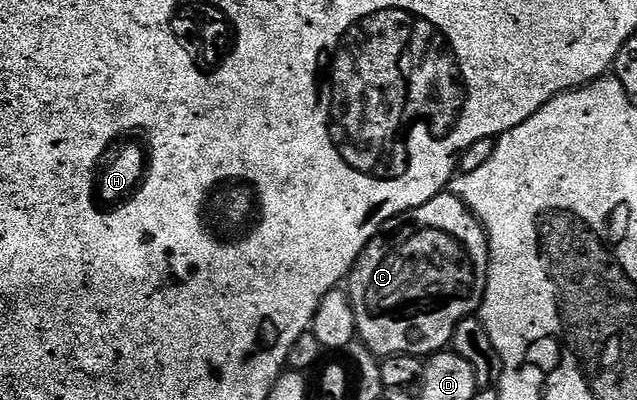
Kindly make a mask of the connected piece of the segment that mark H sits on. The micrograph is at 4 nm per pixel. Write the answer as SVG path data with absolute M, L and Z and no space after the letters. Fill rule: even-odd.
M132 125L132 129L112 133L108 145L100 149L100 157L92 161L92 177L88 177L88 201L92 204L92 213L99 217L116 217L116 213L128 209L128 205L144 193L148 177L152 177L152 161L156 161L156 145L152 145L152 133L148 133L144 125Z

